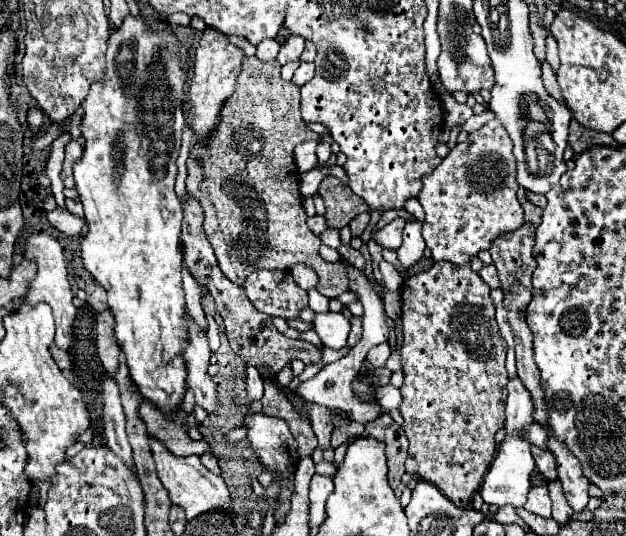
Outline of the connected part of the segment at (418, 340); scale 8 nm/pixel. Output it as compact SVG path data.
M435 262L429 270L409 276L401 290L401 326L405 334L401 364L405 382L399 388L403 396L399 412L403 416L401 428L409 440L405 472L431 482L459 508L467 508L473 494L481 488L489 464L495 458L495 434L505 426L507 342L499 334L495 304L489 292L491 288L471 266L451 266L449 262Z

